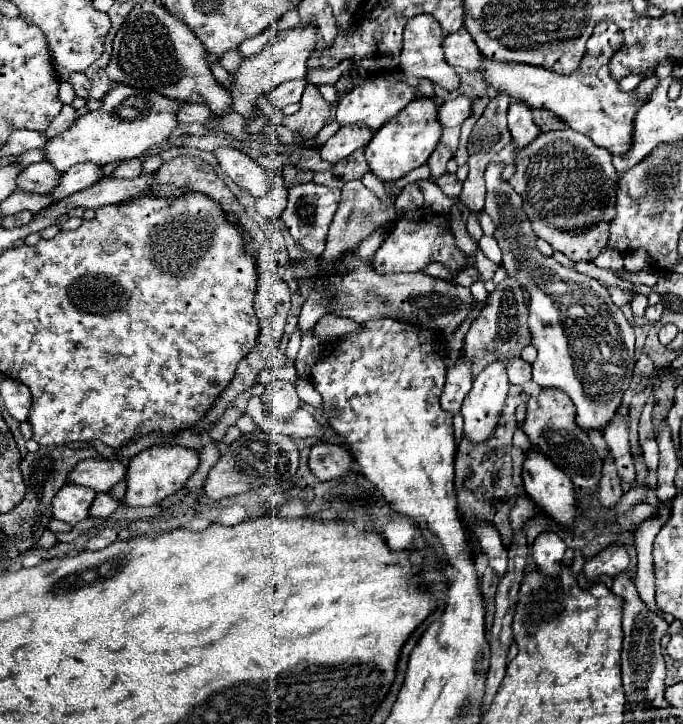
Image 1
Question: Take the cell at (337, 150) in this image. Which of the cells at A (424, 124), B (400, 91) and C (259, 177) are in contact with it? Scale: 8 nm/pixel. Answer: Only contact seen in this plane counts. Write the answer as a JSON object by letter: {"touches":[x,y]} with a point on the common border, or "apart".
{"A":{"touches":[369,140]},"B":{"touches":[359,123]},"C":"apart"}

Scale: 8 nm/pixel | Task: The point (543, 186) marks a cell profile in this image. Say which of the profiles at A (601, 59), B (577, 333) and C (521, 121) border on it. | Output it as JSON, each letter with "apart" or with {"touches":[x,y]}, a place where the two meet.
{"A":{"touches":[590,139]},"B":{"touches":[522,208]},"C":{"touches":[530,142]}}

